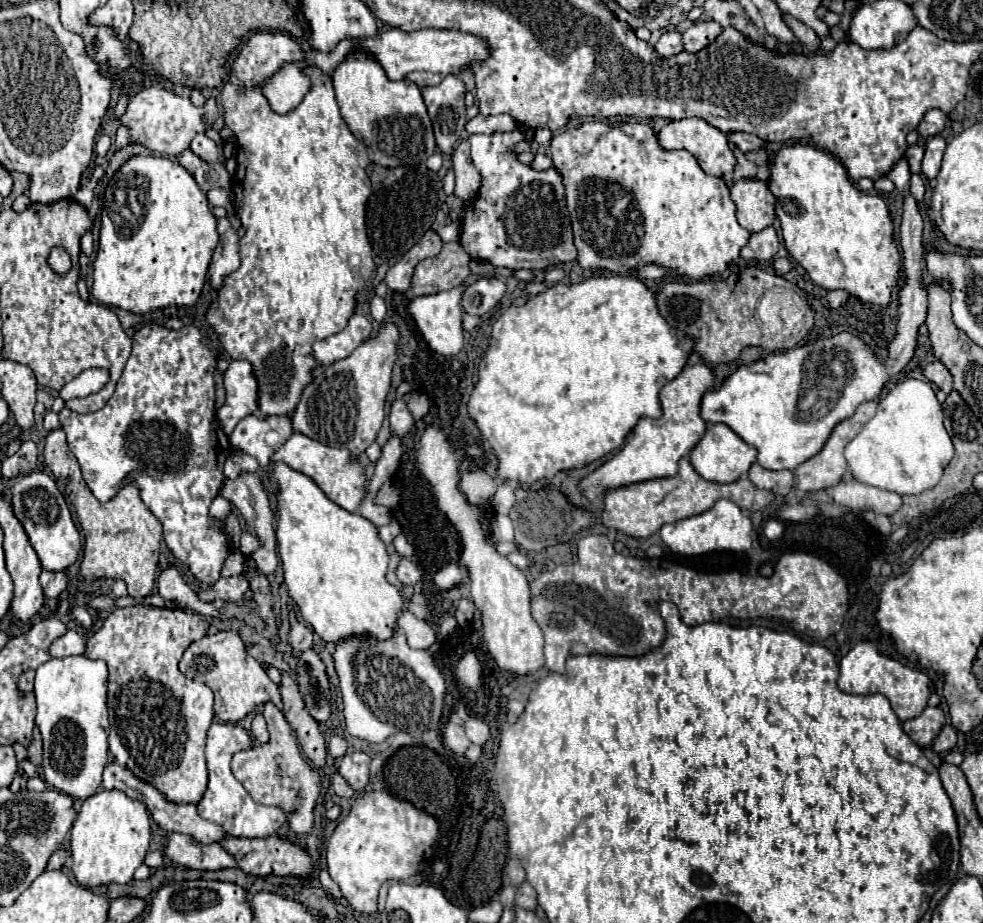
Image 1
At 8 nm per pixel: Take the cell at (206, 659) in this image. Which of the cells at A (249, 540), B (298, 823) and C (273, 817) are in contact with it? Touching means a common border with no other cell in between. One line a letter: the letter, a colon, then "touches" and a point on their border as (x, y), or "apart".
A: apart
B: touches (274, 704)
C: touches (229, 721)

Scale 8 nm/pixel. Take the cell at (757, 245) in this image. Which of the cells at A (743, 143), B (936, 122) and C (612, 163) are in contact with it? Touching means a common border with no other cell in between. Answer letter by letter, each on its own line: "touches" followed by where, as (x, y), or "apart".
A: apart
B: apart
C: touches (743, 246)

